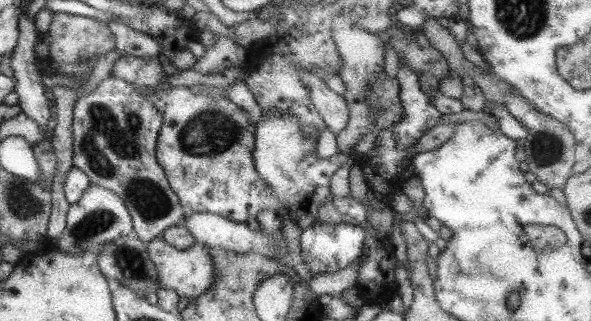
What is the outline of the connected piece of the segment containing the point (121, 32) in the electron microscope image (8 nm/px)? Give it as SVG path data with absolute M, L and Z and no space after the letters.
M113 19L106 24L114 35L114 49L117 49L117 51L123 51L124 55L133 57L150 58L160 56L158 54L160 45L152 37L133 31L129 26Z

